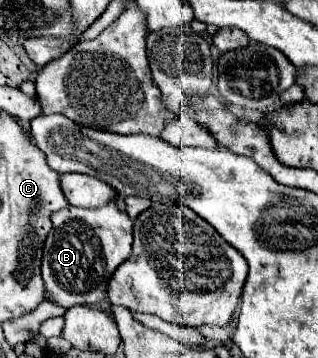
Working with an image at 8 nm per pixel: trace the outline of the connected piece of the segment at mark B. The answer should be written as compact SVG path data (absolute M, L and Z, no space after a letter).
M112 198L106 206L100 208L76 208L66 206L66 210L58 210L52 214L52 230L44 242L44 256L42 256L42 280L46 290L54 296L56 304L64 308L72 308L76 304L92 306L106 298L106 286L112 278L114 270L130 256L132 246L132 220L126 212L118 208L116 198Z

